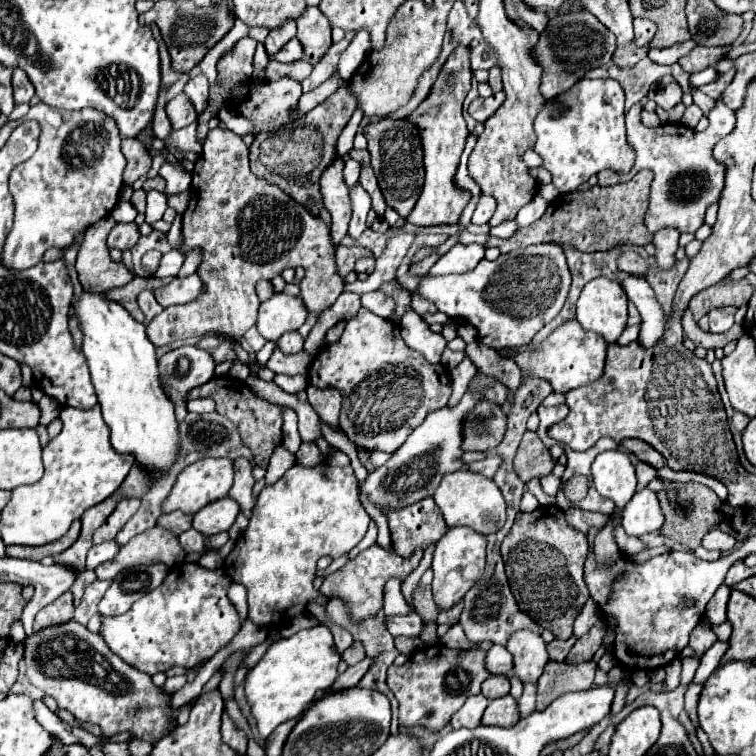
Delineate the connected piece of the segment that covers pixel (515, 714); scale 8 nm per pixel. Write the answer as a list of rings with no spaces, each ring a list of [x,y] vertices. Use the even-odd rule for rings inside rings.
[[[508,694],[508,696],[502,696],[502,698],[498,698],[498,700],[490,700],[490,704],[488,704],[486,712],[484,712],[482,724],[510,728],[510,726],[516,726],[518,720],[520,720],[518,704],[516,704],[516,700]]]

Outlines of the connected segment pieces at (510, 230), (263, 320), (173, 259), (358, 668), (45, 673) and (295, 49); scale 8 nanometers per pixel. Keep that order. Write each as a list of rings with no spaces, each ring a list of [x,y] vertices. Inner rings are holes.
[[[510,220],[510,222],[502,222],[502,224],[494,226],[492,228],[492,236],[496,236],[496,238],[510,238],[516,230],[518,230],[518,224],[514,220]]]
[[[274,294],[270,300],[260,304],[258,332],[266,340],[278,340],[284,332],[298,330],[308,318],[308,310],[300,296]]]
[[[170,250],[168,254],[162,256],[162,260],[160,260],[160,264],[158,264],[158,268],[156,268],[156,272],[152,276],[154,278],[176,276],[178,270],[180,270],[180,266],[182,266],[182,262],[184,262],[184,256],[178,254],[178,250]]]
[[[364,658],[362,662],[350,666],[344,674],[340,674],[340,676],[336,678],[336,682],[330,686],[330,690],[336,692],[336,690],[348,690],[348,688],[354,688],[354,686],[360,682],[360,678],[366,674],[368,668],[370,668],[370,658]]]
[[[66,622],[66,626],[50,626],[46,630],[34,632],[30,642],[24,646],[24,660],[26,660],[26,674],[28,680],[50,694],[58,708],[68,710],[76,720],[98,724],[106,738],[118,732],[132,732],[136,738],[146,742],[158,742],[168,734],[168,726],[172,722],[170,710],[170,696],[156,688],[148,674],[142,674],[136,668],[130,668],[122,658],[114,656],[112,650],[106,646],[102,634],[90,632],[86,626],[78,622]]]
[[[292,38],[292,40],[274,56],[274,60],[278,60],[278,62],[296,62],[296,60],[300,60],[302,56],[304,56],[304,50],[302,50],[300,40],[298,40],[298,38]]]

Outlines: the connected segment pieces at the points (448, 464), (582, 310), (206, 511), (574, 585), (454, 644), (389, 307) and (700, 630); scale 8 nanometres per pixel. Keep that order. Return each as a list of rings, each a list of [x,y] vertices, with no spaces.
[[[466,392],[458,406],[454,408],[446,406],[442,410],[436,410],[436,414],[430,414],[430,418],[426,418],[426,422],[422,422],[422,426],[418,426],[418,430],[410,434],[410,438],[394,452],[394,456],[384,466],[368,474],[364,492],[370,496],[370,500],[376,504],[380,512],[410,506],[414,502],[420,502],[422,498],[432,496],[444,474],[460,470],[464,466],[460,460],[462,418],[474,408],[474,404],[480,398],[482,394],[478,392]]]
[[[594,278],[590,280],[578,298],[576,320],[584,330],[592,330],[606,338],[606,342],[616,342],[628,320],[628,298],[618,280]]]
[[[226,496],[222,500],[210,502],[210,506],[204,506],[200,512],[196,512],[192,526],[208,538],[208,536],[228,530],[234,524],[238,514],[240,514],[238,502]]]
[[[540,506],[530,514],[518,514],[500,552],[520,610],[534,618],[542,628],[552,630],[556,638],[570,638],[572,624],[588,600],[588,588],[582,576],[588,552],[586,534],[572,528],[558,506]]]
[[[456,622],[454,626],[450,626],[450,630],[442,636],[440,642],[442,642],[444,646],[448,646],[448,648],[460,648],[460,650],[472,650],[472,648],[478,646],[476,642],[472,644],[472,642],[466,638],[466,634],[464,634],[460,622]]]
[[[370,292],[362,296],[362,306],[368,308],[370,312],[374,312],[376,316],[384,318],[384,320],[392,320],[394,310],[396,310],[396,302],[392,296],[384,294],[384,292]]]
[[[698,624],[696,630],[692,630],[692,636],[690,636],[690,648],[694,648],[696,656],[700,656],[714,644],[714,640],[716,640],[716,634],[708,626]]]

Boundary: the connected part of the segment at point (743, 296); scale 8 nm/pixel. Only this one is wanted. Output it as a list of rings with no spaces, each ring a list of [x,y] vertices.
[[[742,278],[738,282],[722,280],[716,286],[710,286],[702,292],[698,292],[696,296],[692,296],[690,310],[694,314],[694,320],[700,320],[702,316],[706,316],[714,308],[722,308],[722,306],[740,308],[740,306],[746,306],[752,292],[754,292],[754,286],[746,278]]]

